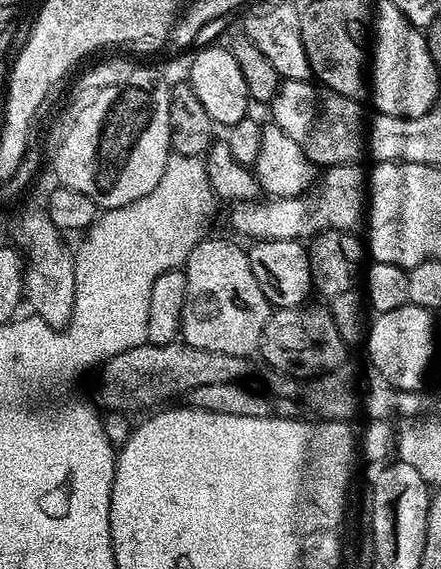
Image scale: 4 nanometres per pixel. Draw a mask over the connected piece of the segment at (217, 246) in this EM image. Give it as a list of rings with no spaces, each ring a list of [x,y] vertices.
[[[204,237],[193,249],[193,253],[189,253],[185,266],[182,268],[185,273],[185,301],[181,309],[181,317],[179,318],[179,330],[181,332],[182,342],[193,345],[197,349],[209,349],[213,353],[229,353],[230,355],[246,355],[252,354],[251,350],[258,348],[263,341],[263,330],[269,321],[273,310],[271,302],[265,297],[265,293],[261,293],[261,285],[257,285],[257,277],[253,277],[253,268],[249,266],[249,257],[244,248],[239,248],[237,244],[230,243],[227,239],[210,239]]]

